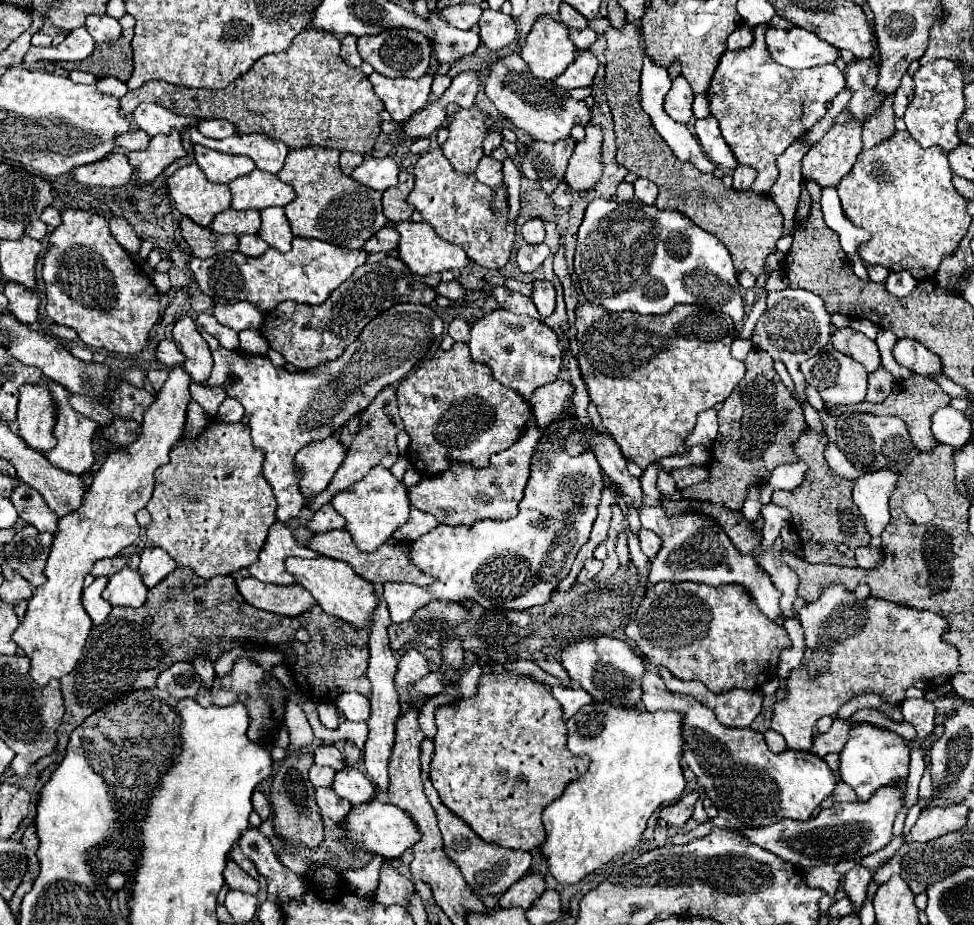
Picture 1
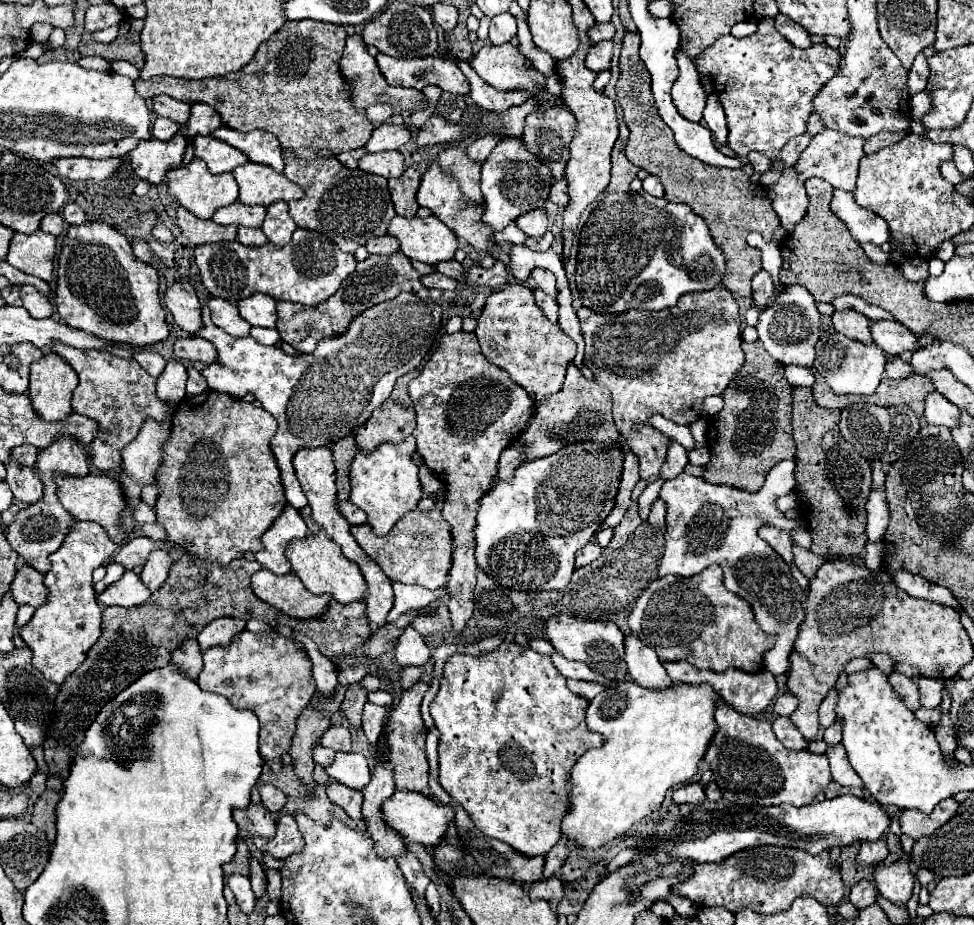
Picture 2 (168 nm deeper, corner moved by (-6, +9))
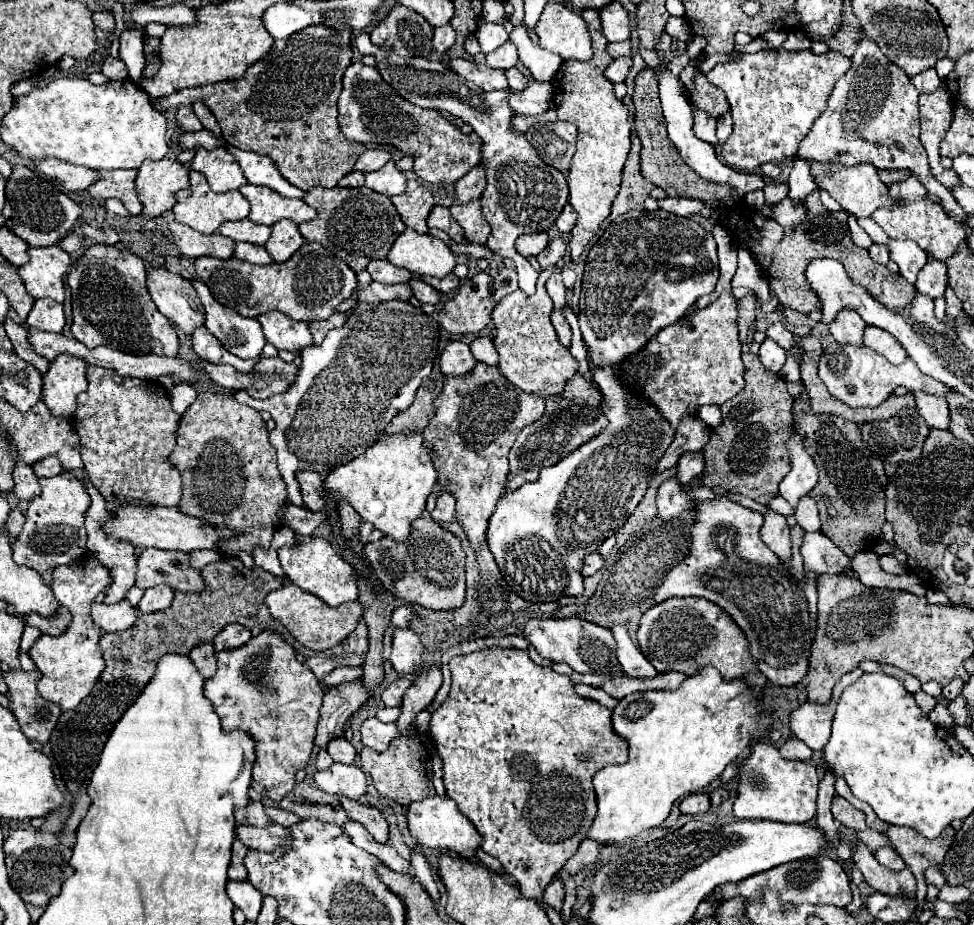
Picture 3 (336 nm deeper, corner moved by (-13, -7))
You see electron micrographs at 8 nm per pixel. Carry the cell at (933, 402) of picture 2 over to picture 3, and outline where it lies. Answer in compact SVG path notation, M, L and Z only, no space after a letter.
M921 390L913 392L913 396L917 402L917 410L931 428L943 428L943 430L949 428L949 408L943 396L935 396Z

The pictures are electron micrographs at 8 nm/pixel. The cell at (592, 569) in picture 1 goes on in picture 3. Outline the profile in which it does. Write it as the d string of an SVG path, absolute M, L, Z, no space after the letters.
M595 552L595 554L585 556L585 560L583 560L583 568L581 568L581 574L583 574L583 576L593 576L599 568L603 568L603 556L601 556L599 552Z

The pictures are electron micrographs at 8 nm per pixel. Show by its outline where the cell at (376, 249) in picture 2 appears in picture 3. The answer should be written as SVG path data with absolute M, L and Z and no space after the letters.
M375 260L367 266L367 272L371 274L371 278L375 282L381 284L405 284L413 278L413 274L405 268L397 268L393 266L389 260Z

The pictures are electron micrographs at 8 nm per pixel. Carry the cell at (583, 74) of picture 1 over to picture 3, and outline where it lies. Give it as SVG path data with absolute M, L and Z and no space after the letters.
M631 56L615 58L615 60L607 66L605 76L607 76L607 80L611 80L613 84L617 84L617 82L625 82L625 78L627 78L627 74L629 74L629 68L631 68L631 66L633 66Z

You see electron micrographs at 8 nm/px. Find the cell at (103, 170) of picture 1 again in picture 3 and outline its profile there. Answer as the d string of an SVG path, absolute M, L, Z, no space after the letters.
M57 158L37 160L35 168L39 172L43 172L45 176L57 180L69 192L89 188L95 182L95 176L97 176L95 170L87 170L83 166L75 166L71 162L63 162L63 160L57 160Z

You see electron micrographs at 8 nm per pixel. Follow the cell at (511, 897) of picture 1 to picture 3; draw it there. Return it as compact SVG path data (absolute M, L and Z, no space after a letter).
M585 840L579 846L579 850L573 854L573 858L563 866L563 870L567 874L577 874L581 868L585 868L585 866L589 866L589 864L595 862L599 850L601 850L601 844L597 840Z

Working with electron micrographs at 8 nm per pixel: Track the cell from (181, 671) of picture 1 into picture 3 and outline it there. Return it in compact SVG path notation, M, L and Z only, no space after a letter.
M207 642L207 644L197 644L197 646L191 650L189 656L191 656L193 664L199 668L199 672L201 672L203 678L209 680L209 678L215 674L215 670L217 670L217 666L215 666L215 648L213 648L211 642Z

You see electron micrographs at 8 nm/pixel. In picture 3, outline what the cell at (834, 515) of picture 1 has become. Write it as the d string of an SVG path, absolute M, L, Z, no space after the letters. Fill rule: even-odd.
M805 392L793 402L793 426L795 432L803 434L803 444L819 468L819 482L809 496L819 504L821 532L847 556L871 550L873 542L881 538L881 528L885 524L887 476L883 472L883 462L867 450L857 424L831 414L815 414ZM823 496L829 496L837 508L839 516L835 520L827 516Z

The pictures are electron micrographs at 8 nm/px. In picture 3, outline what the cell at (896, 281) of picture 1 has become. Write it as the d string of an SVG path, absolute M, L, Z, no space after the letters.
M929 260L917 278L917 290L931 298L945 296L947 288L947 266L941 260Z

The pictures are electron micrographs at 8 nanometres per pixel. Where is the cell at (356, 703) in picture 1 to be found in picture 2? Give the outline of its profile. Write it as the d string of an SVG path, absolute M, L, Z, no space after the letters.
M378 690L378 692L368 692L368 702L378 704L378 706L392 706L392 694L386 690Z

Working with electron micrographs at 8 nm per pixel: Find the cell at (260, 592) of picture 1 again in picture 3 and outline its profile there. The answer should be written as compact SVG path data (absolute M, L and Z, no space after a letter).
M285 582L279 590L273 590L267 594L265 604L269 606L271 616L275 616L291 634L297 642L301 642L305 648L323 652L339 644L343 638L349 636L349 632L355 630L359 620L363 618L363 606L359 602L347 602L337 608L327 606L321 598L313 596L311 592L301 590L299 586Z

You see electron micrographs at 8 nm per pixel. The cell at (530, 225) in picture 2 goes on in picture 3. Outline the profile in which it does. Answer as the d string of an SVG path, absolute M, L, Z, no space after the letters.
M537 232L537 234L523 234L519 236L519 240L515 242L515 250L521 256L537 256L539 252L543 252L543 248L547 246L549 236L545 232Z

